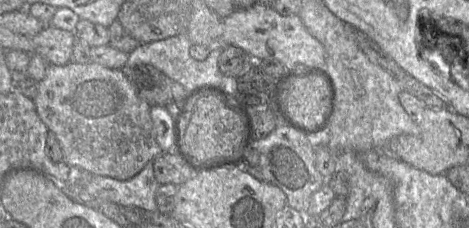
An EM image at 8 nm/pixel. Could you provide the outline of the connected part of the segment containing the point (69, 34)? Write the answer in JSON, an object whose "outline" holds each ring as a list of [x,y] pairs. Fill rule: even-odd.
{"outline":[[[46,25],[34,37],[34,53],[41,55],[49,64],[66,65],[72,61],[75,39],[74,31]]]}

